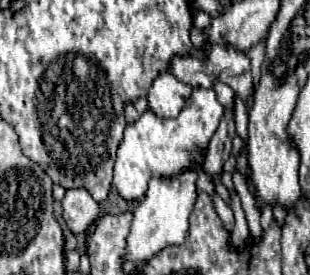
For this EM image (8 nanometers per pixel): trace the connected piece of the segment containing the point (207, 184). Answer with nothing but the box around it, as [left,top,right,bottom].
[198,172,220,194]

